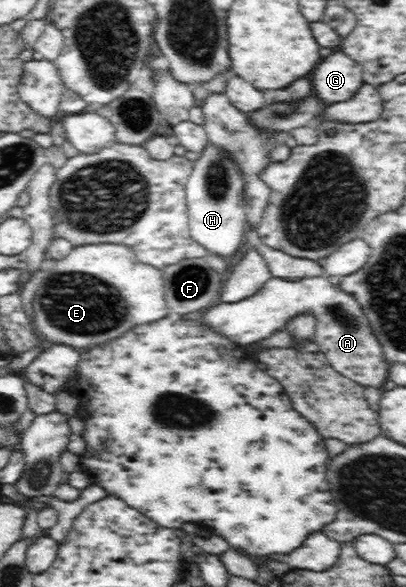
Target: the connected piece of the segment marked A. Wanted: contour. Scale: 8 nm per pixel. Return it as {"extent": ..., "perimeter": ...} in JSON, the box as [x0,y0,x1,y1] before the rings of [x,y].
{"extent":[199,276,388,389],"perimeter":[[[323,276],[299,280],[271,277],[254,295],[234,303],[218,302],[199,321],[246,348],[282,330],[285,323],[293,317],[310,314],[316,320],[316,333],[310,341],[318,343],[330,365],[338,373],[360,385],[383,389],[388,380],[388,360],[382,357],[382,349],[378,349],[374,333],[370,333],[370,325],[366,325],[368,317],[364,317],[364,313],[358,313],[358,305],[354,305],[354,301],[350,301],[350,297],[340,291],[338,284],[332,284]]]}

